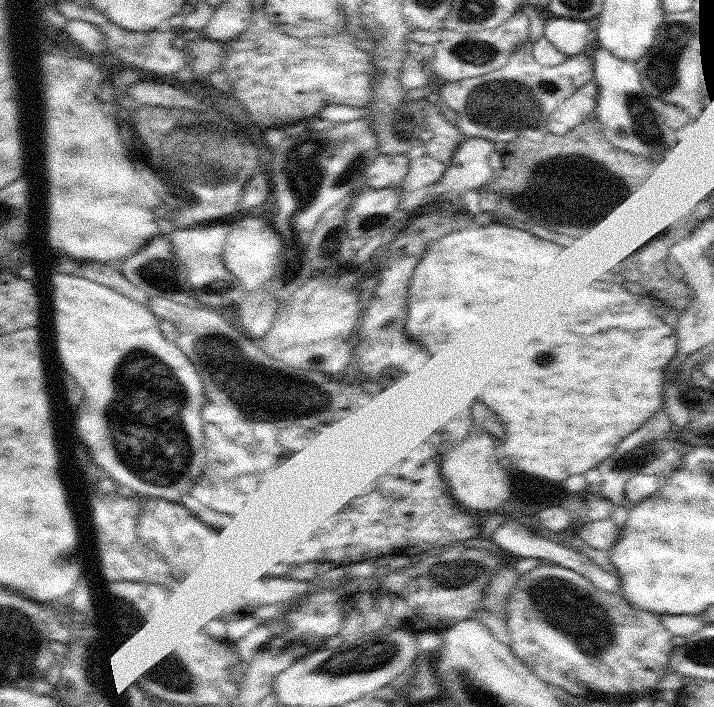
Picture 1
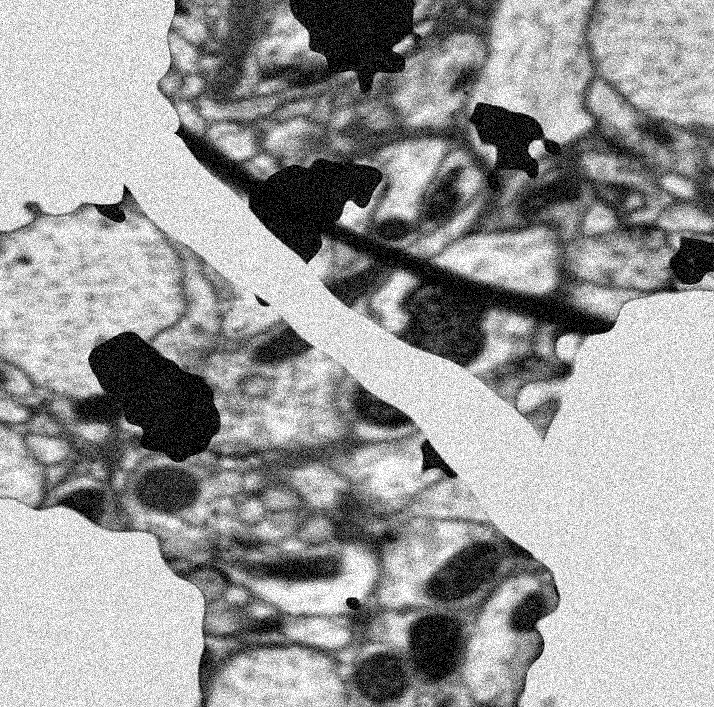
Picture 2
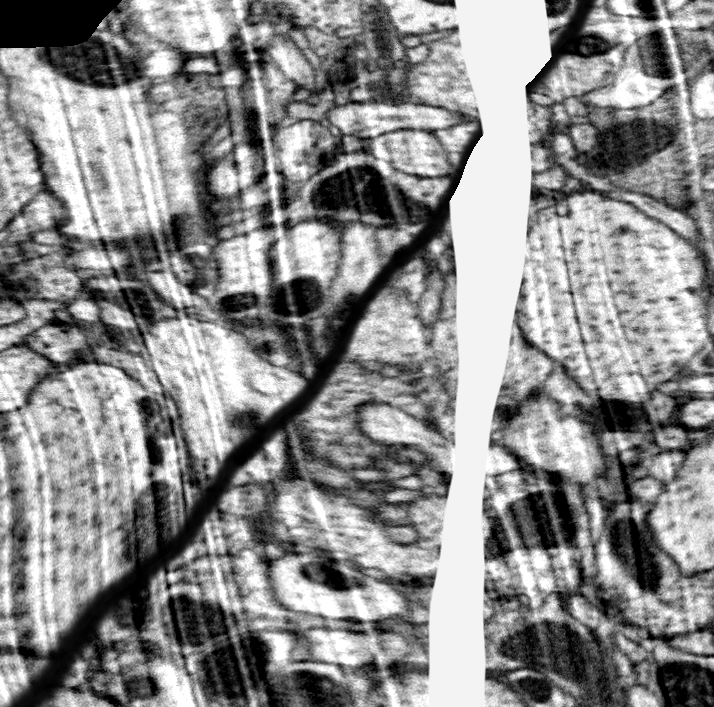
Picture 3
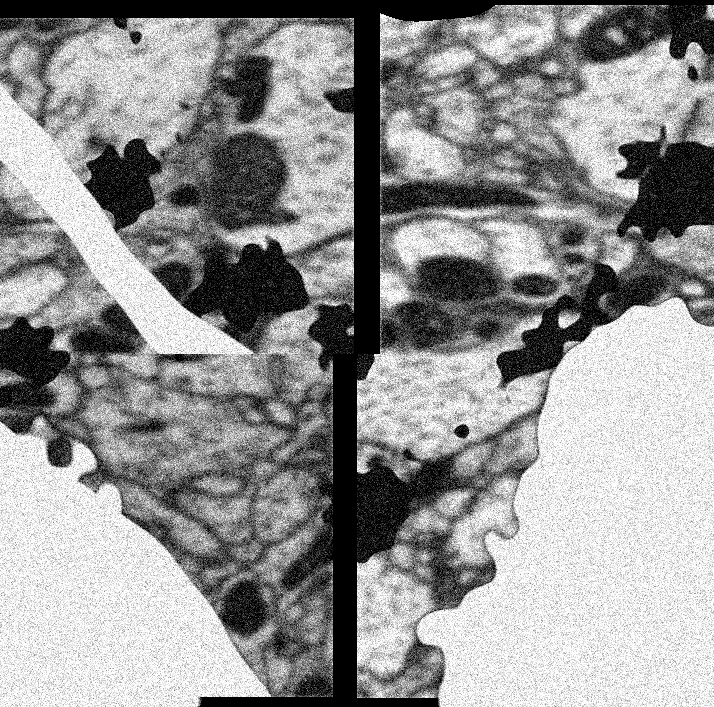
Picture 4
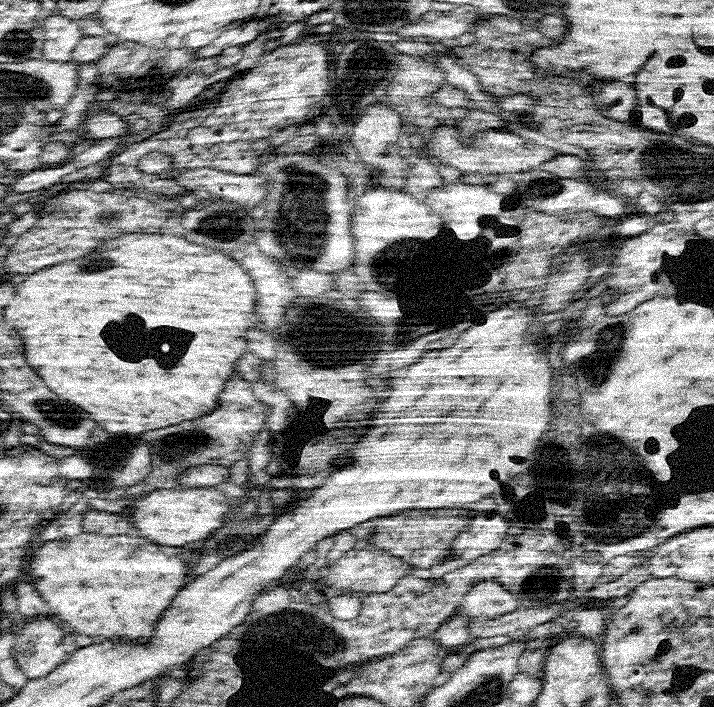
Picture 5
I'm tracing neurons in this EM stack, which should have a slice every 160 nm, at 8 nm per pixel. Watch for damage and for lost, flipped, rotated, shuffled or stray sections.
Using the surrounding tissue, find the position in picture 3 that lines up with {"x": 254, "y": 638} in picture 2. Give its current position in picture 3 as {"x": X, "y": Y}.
{"x": 492, "y": 665}

